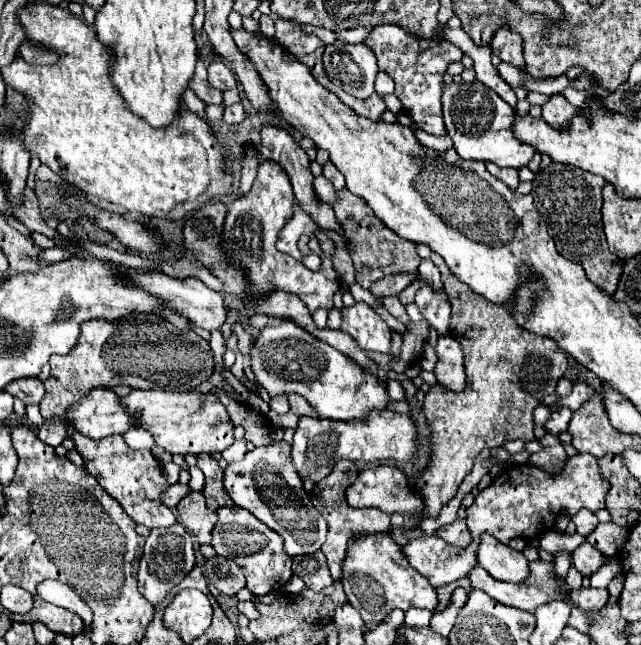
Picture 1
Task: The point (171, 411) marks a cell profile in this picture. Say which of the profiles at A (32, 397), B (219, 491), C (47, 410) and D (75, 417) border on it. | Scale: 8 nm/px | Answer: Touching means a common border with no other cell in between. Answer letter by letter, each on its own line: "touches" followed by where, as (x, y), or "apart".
A: apart
B: touches (204, 453)
C: touches (173, 389)
D: touches (129, 413)

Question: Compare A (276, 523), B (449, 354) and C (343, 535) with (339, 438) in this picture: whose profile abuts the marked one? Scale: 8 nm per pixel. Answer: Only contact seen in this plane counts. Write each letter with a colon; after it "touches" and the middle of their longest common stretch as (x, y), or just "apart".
A: touches (292, 464)
B: apart
C: touches (333, 468)

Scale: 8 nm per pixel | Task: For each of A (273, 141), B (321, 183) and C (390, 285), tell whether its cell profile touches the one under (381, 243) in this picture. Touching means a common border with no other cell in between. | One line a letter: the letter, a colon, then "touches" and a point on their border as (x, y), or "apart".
A: touches (337, 219)
B: touches (337, 198)
C: touches (391, 274)

